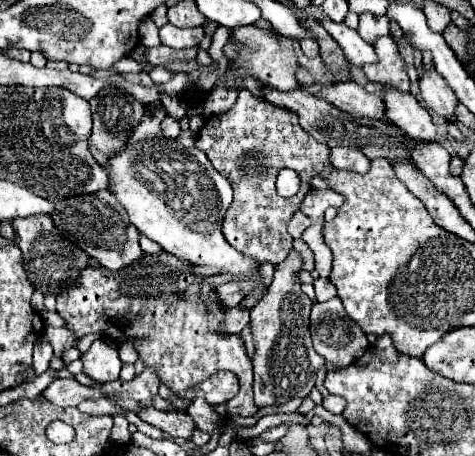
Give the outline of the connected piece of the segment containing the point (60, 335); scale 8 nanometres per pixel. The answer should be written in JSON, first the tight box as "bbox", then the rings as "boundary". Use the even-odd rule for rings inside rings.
{"bbox":[43,327,77,355],"boundary":[[[45,327],[43,337],[53,345],[55,355],[61,355],[65,349],[77,345],[77,339],[73,339],[73,333],[65,327],[59,327],[59,329],[57,327]]]}

